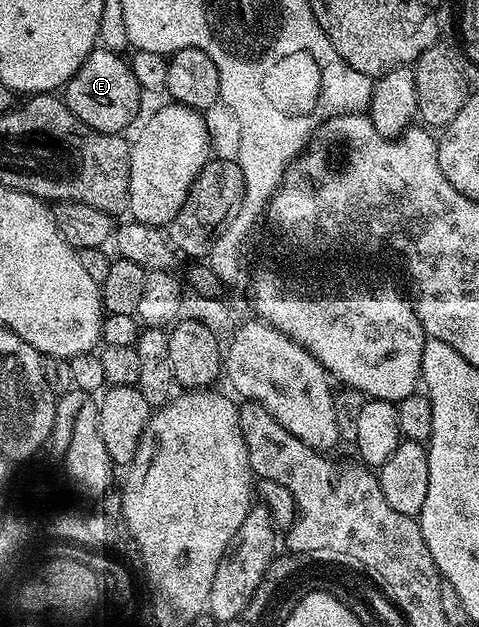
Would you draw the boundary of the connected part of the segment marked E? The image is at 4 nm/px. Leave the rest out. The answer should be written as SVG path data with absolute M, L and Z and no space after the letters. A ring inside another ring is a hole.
M103 46L92 49L82 66L69 78L62 89L62 99L68 109L86 126L99 132L123 133L140 112L142 90L134 78L131 63L121 53ZM124 59L124 60L123 60Z

